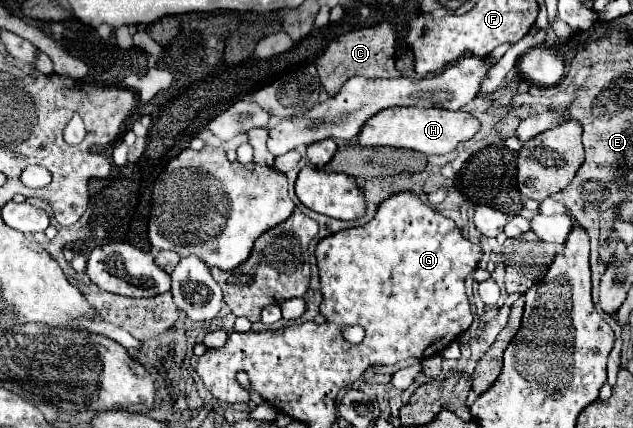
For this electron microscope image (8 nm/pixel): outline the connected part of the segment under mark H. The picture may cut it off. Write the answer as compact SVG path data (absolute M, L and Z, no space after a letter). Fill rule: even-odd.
M391 107L383 113L377 113L367 121L363 133L359 133L359 143L365 147L403 147L413 149L425 155L445 155L455 151L457 145L469 141L477 135L481 123L465 111L449 111L449 109L419 109L419 107Z

